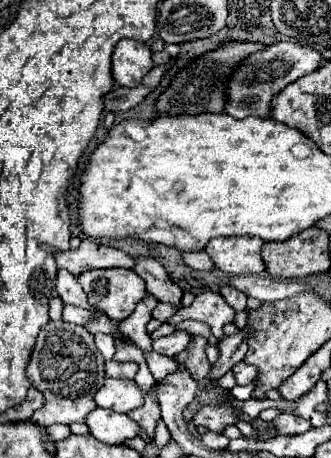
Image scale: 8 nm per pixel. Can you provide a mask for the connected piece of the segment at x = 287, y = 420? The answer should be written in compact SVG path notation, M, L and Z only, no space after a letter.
M282 412L274 422L266 422L266 424L262 424L262 426L258 426L258 420L254 420L252 426L258 430L258 438L262 438L264 430L266 430L268 426L274 426L274 428L278 430L276 434L284 434L284 436L288 436L288 434L302 434L302 432L310 430L312 424L310 424L308 420L304 420L304 418L298 418L298 416L294 416L294 414Z

